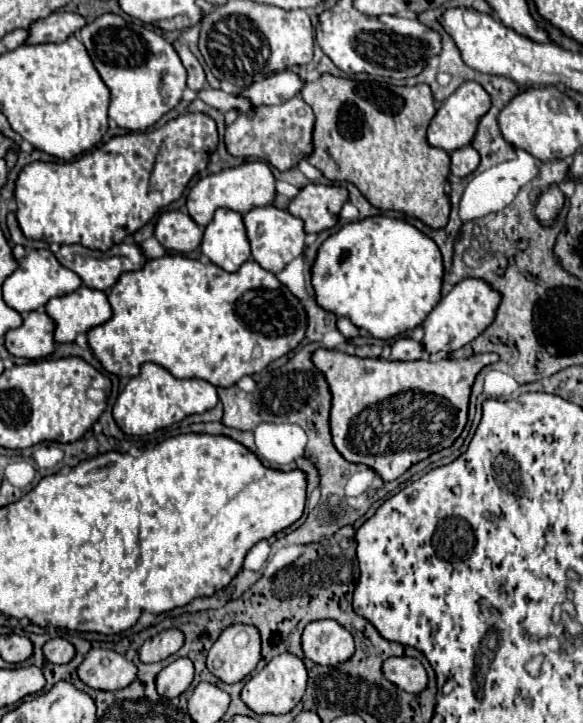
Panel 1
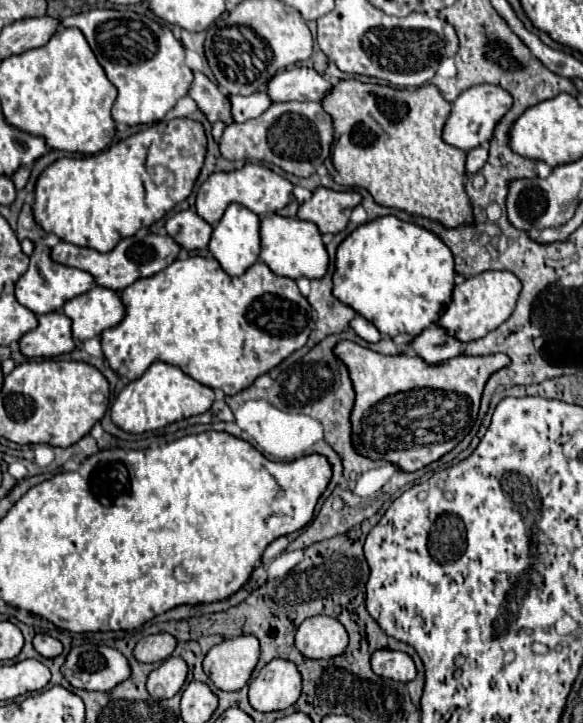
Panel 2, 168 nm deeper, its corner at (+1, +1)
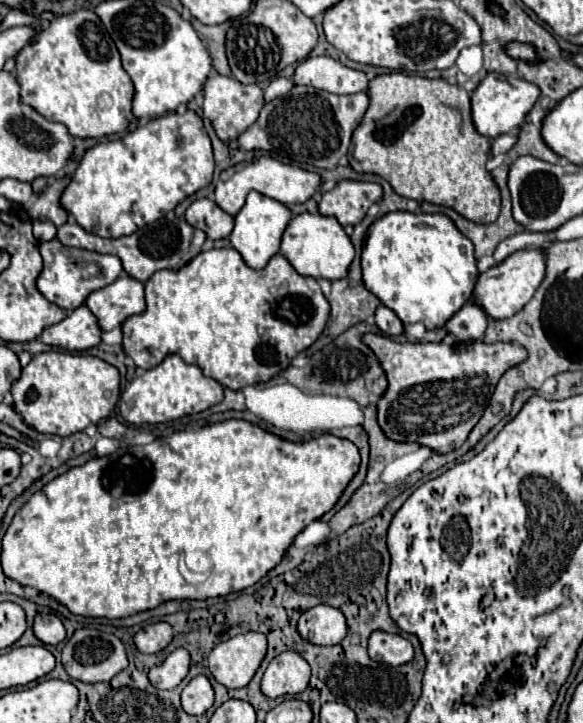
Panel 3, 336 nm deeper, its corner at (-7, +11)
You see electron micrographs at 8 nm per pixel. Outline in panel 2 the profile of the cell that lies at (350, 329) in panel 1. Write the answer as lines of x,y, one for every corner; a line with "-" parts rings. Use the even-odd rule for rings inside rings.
355,316
355,318
351,320
351,328
357,332
357,336
361,336
361,338
367,340
367,342
377,342
377,340
381,338
379,330
377,330
369,320
365,320
363,316

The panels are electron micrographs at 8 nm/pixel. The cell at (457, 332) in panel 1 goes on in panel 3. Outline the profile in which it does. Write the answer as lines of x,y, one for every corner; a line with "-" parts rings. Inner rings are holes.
543,248
519,250
511,254
503,264
493,266
479,276
473,292
473,300
487,312
489,318
495,318
495,320
509,318
531,300
531,296
537,292
539,284
543,282
543,276
545,276
545,250

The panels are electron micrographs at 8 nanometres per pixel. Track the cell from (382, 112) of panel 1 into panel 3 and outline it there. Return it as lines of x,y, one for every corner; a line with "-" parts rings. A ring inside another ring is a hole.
383,74
373,78
369,84
369,94
373,96
373,108
365,112
365,118
355,130
351,142
353,170
371,172
385,178
395,192
405,198
453,206
455,212
477,224
495,222
501,210
501,192
491,172
485,168
491,156
489,138
475,132
475,124
471,124
471,94
455,84
447,84
441,78
429,80
405,74

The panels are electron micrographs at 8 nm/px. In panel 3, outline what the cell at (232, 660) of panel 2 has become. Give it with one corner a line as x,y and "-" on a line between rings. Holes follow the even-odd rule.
259,632
233,636
217,644
209,654
209,670
227,688
243,688
255,676
267,652
267,638

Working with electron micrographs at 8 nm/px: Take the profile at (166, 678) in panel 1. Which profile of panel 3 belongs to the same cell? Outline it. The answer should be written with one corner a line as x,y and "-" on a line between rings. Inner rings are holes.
185,648
173,650
159,666
153,666
149,670
149,680
159,690
171,690
181,684
181,680
189,672
189,652

